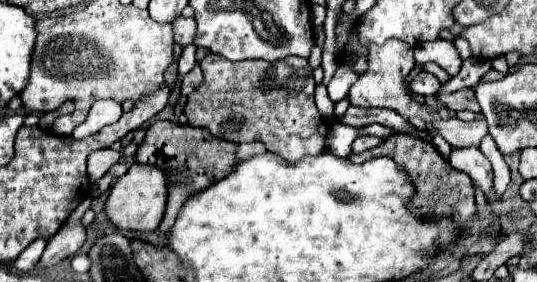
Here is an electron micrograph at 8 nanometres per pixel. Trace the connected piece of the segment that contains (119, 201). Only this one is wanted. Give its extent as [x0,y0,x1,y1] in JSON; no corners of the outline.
[106,163,166,231]

